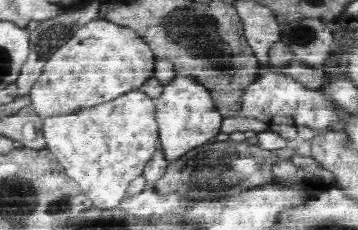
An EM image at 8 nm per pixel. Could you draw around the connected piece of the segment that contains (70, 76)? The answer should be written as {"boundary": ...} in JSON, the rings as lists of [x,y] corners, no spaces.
{"boundary":[[[91,20],[83,24],[73,38],[69,38],[57,52],[47,60],[43,72],[37,82],[33,84],[29,96],[31,105],[41,119],[56,115],[67,115],[83,108],[91,108],[97,104],[105,104],[109,100],[115,100],[123,96],[131,89],[141,88],[146,80],[154,76],[156,58],[151,47],[134,30],[115,24],[110,20]]]}

